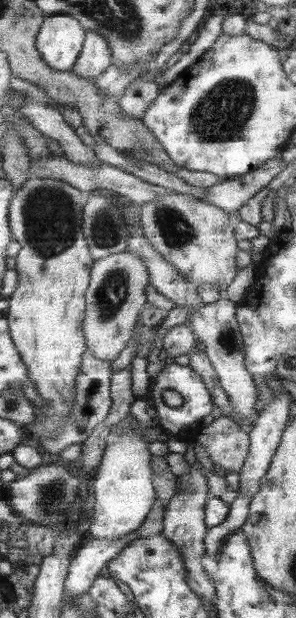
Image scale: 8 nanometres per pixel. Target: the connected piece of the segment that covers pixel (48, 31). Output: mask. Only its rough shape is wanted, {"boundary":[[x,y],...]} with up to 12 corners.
{"boundary":[[48,16],[38,51],[70,72],[87,32],[73,16]]}

